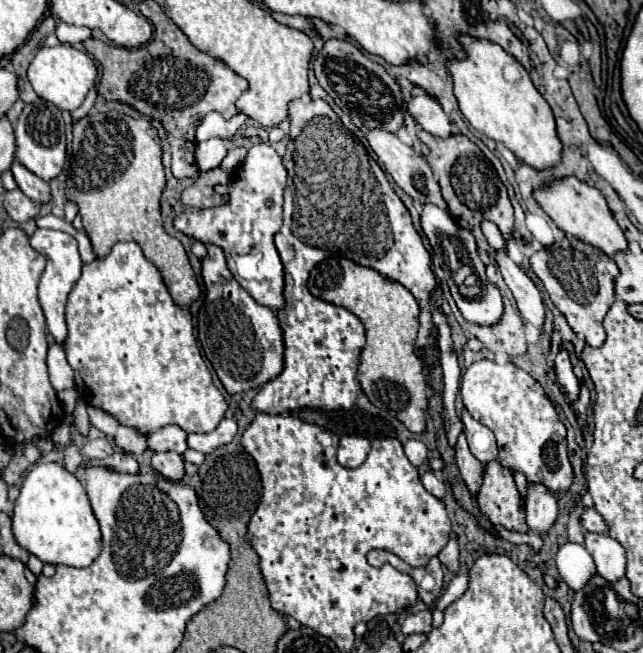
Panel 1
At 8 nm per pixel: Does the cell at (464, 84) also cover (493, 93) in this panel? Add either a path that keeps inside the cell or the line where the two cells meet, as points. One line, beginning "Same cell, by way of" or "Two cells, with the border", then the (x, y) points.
Same cell, by way of (478, 87)

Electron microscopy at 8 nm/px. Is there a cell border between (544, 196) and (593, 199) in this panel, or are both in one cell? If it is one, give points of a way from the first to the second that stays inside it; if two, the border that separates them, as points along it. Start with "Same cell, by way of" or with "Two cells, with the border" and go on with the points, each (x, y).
Same cell, by way of (569, 199)

